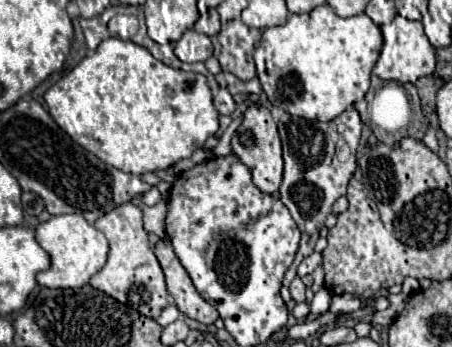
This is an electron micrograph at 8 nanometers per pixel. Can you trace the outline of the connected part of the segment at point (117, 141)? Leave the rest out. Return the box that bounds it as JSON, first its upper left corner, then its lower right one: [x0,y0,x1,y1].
[45,38,219,176]

